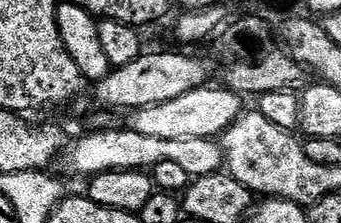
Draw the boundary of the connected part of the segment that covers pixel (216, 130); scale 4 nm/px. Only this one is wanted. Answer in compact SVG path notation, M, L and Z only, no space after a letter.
M207 86L197 88L188 94L180 94L180 98L172 98L172 102L164 102L160 106L148 106L137 109L130 120L129 127L136 134L144 134L148 138L164 138L165 140L187 140L188 138L200 138L201 140L212 140L221 137L224 130L228 130L244 111L243 97L237 92L230 91L225 86Z

